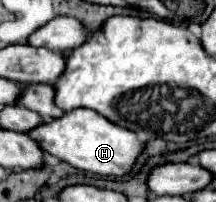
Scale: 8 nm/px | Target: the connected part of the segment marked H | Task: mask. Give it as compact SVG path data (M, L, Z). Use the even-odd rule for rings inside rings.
M85 108L67 112L59 120L41 124L39 128L31 130L29 136L33 140L37 140L45 152L57 156L59 160L63 160L79 170L93 172L97 176L121 178L121 176L129 174L133 170L137 158L145 150L145 142L139 140L135 132L121 128L121 126L109 122L105 116L99 116L97 112L85 110Z

